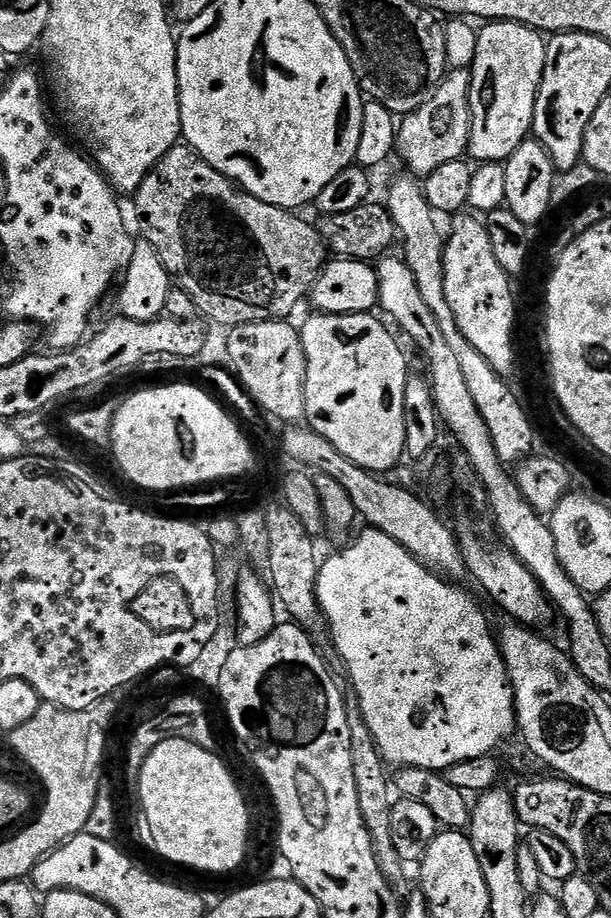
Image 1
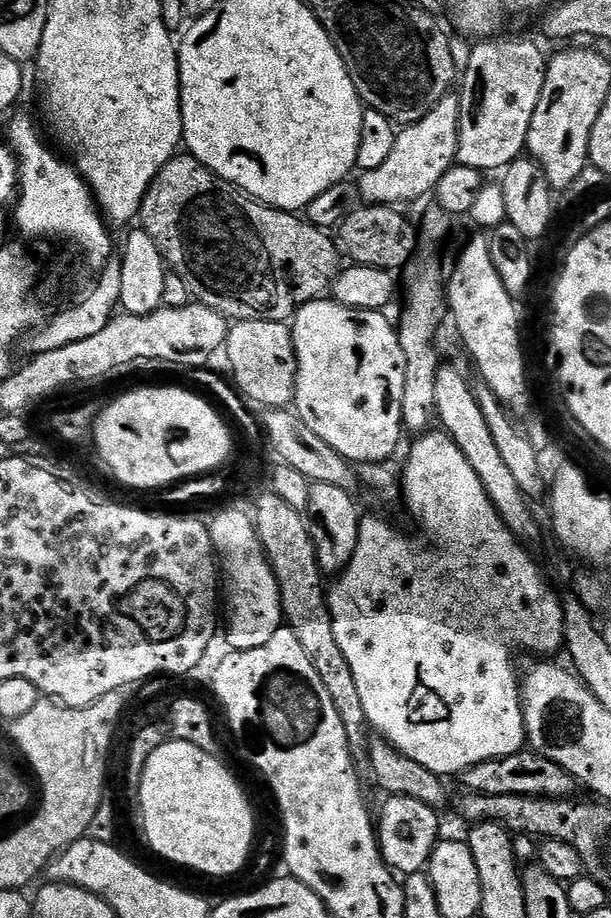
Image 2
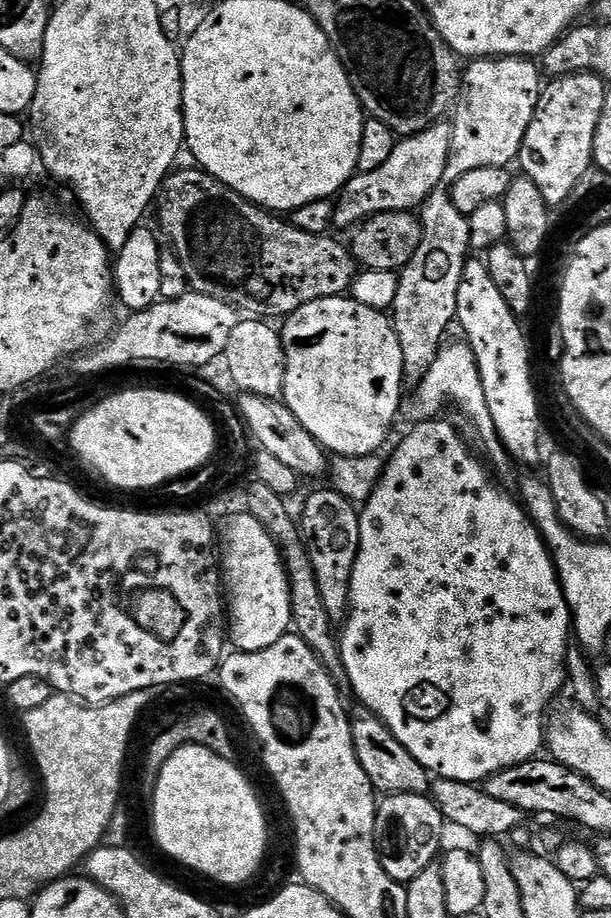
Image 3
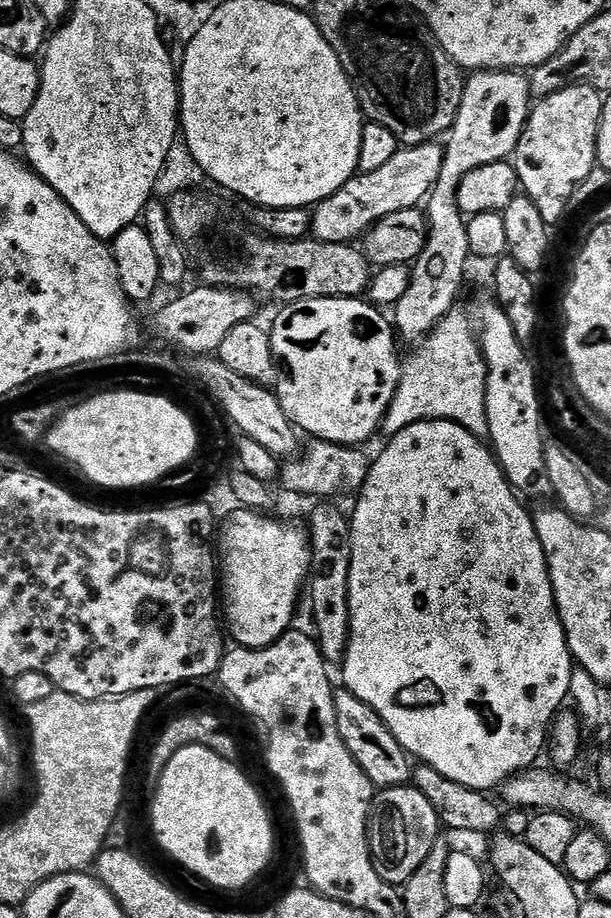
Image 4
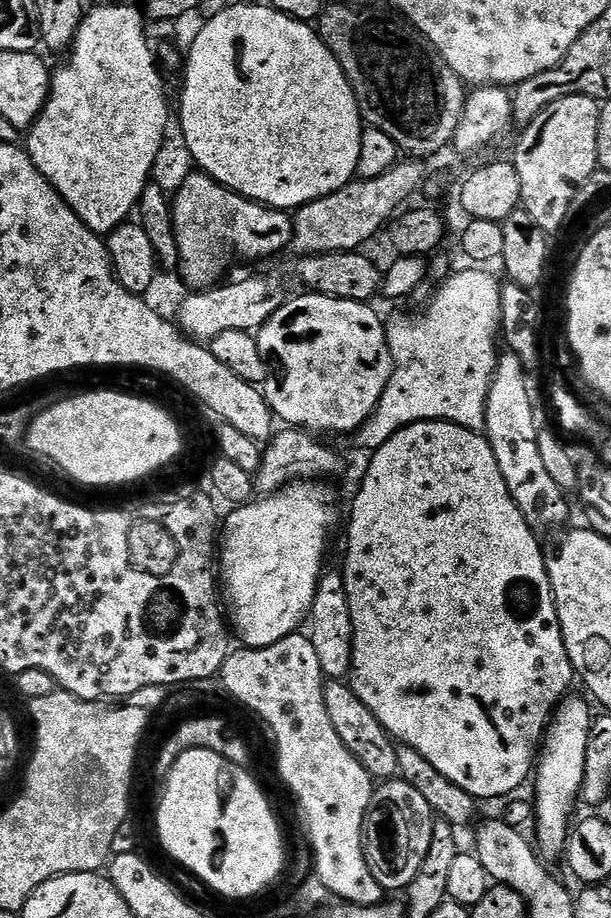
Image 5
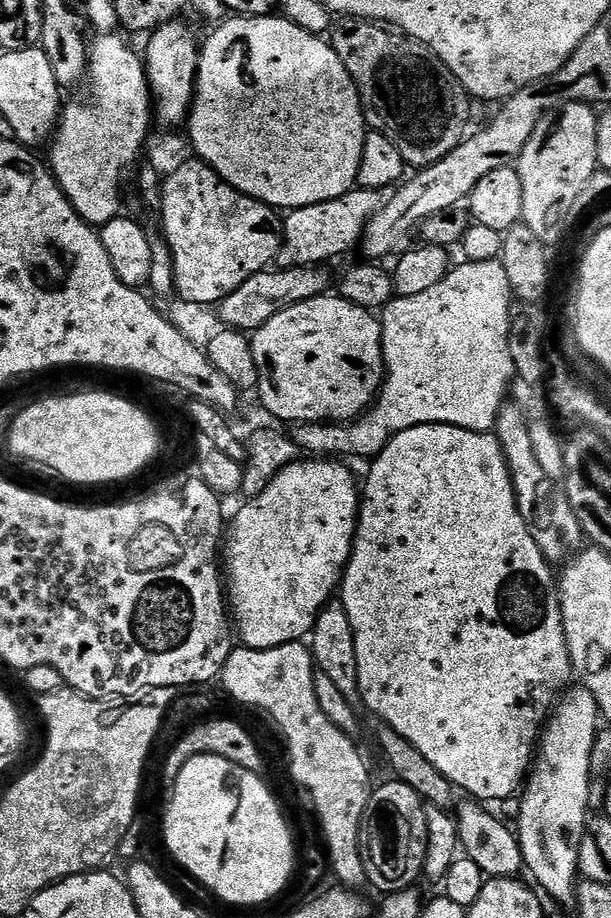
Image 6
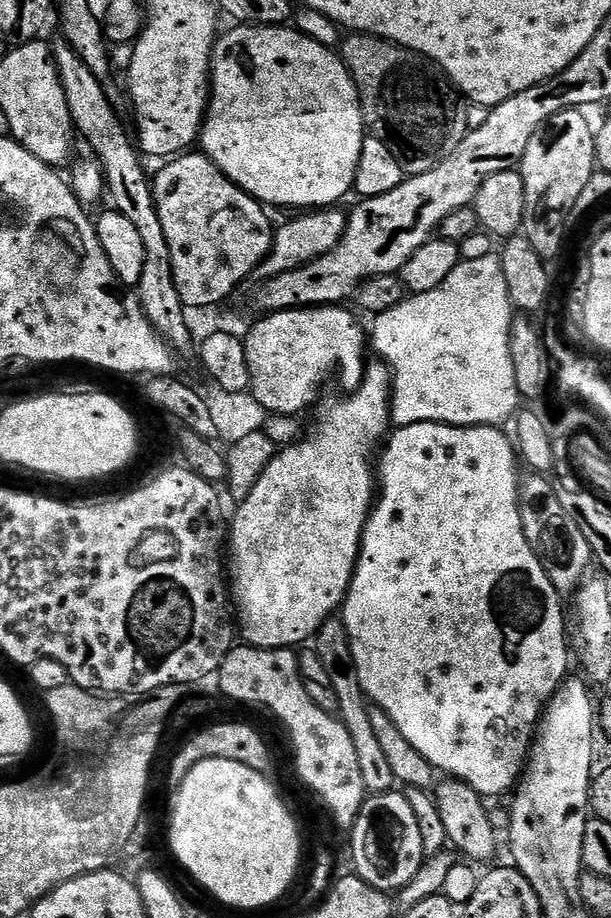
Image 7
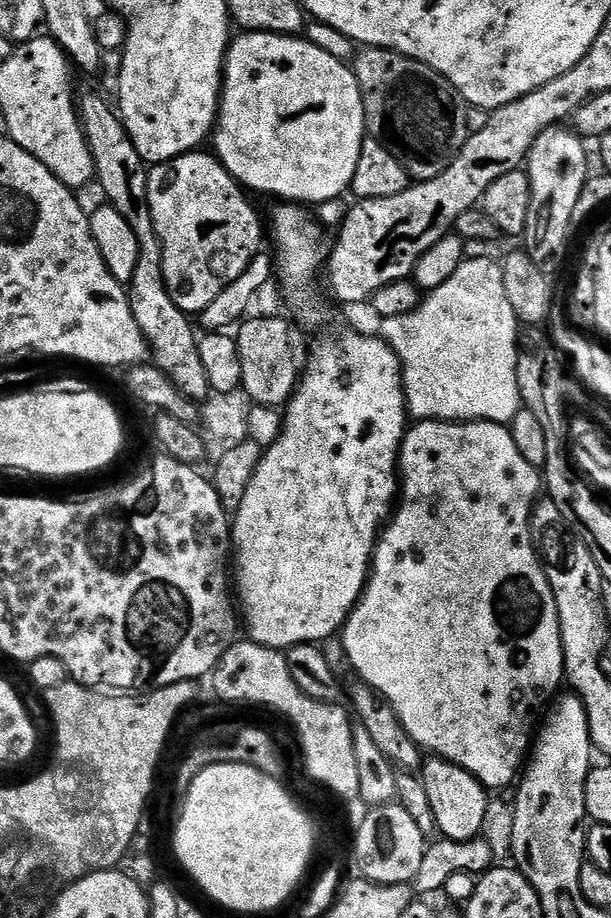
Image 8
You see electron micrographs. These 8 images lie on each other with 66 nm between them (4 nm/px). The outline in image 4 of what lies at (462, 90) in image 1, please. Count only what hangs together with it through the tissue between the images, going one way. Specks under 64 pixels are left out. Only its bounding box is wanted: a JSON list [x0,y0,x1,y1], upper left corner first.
[311,142,443,244]

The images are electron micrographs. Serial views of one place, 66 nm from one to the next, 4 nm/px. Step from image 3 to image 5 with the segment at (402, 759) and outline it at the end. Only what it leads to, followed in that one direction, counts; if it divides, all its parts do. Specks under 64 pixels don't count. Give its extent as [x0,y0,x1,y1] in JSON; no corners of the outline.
[324,680,398,781]

